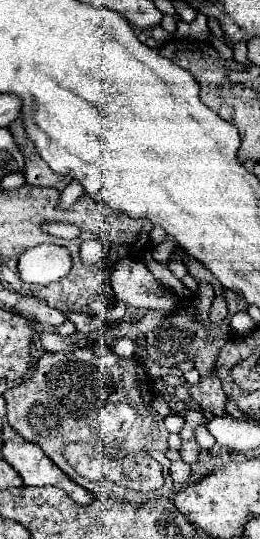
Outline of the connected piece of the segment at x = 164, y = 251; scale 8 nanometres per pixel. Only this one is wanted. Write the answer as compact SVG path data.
M165 241L153 249L153 259L163 263L163 265L169 261L169 255L171 255L171 243L169 241Z

